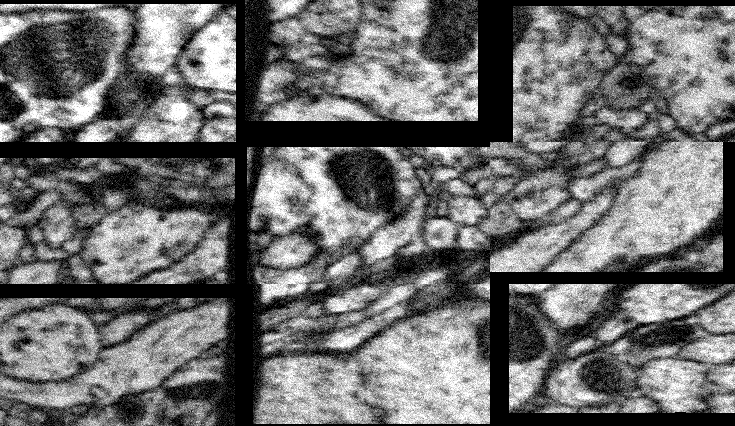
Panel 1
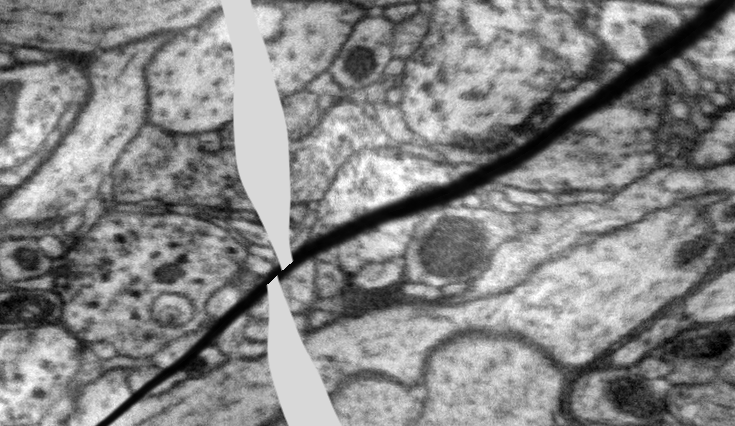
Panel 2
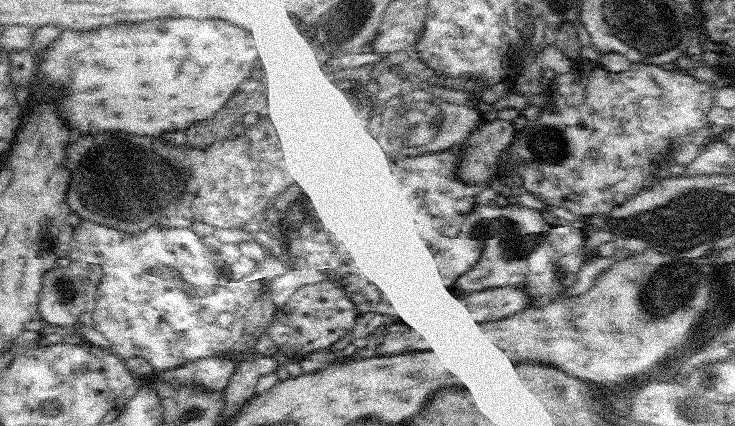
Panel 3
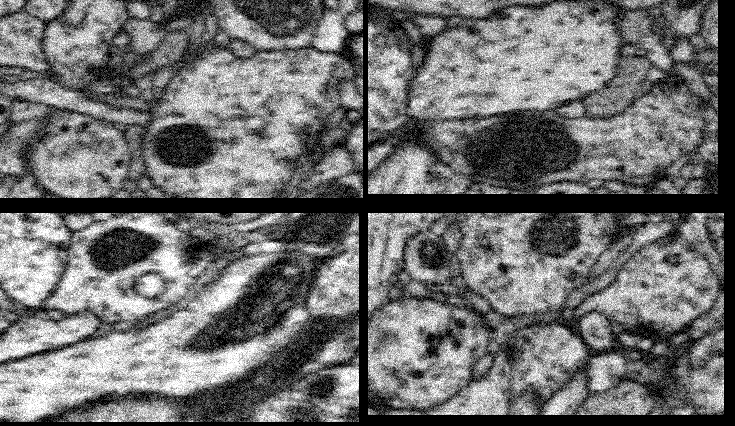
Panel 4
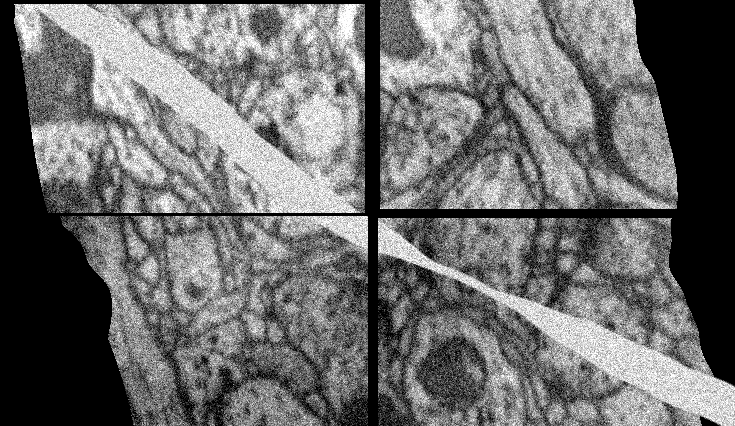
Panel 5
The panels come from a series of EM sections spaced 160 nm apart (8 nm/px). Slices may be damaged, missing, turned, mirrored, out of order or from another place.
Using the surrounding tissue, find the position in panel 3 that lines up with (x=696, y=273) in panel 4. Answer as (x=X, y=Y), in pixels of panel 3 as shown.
(x=347, y=308)

